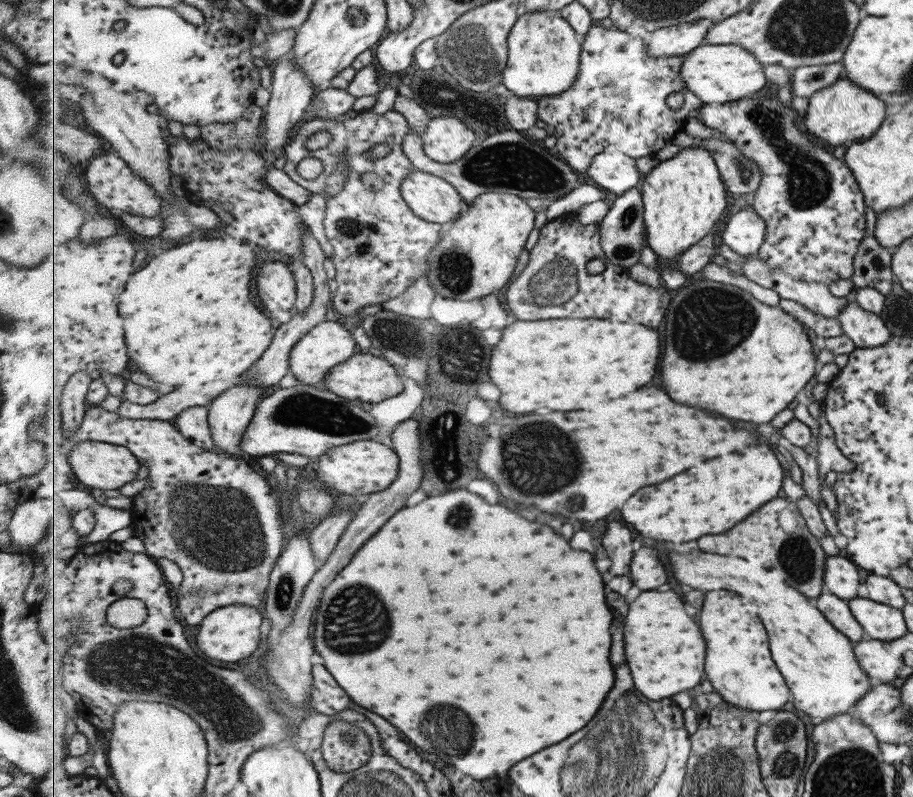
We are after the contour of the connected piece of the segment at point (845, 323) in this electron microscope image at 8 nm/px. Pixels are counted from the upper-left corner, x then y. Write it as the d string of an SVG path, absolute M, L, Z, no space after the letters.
M855 300L847 302L838 313L837 320L849 340L857 348L873 348L884 345L891 337L883 319L878 314L862 310Z

